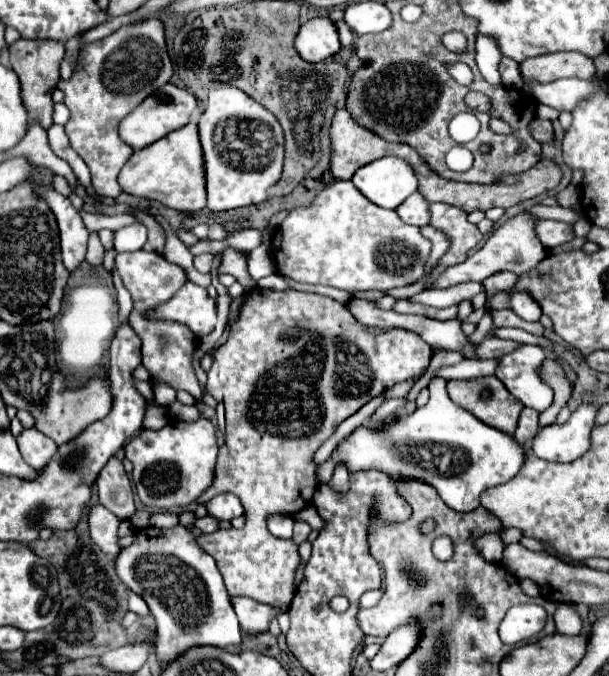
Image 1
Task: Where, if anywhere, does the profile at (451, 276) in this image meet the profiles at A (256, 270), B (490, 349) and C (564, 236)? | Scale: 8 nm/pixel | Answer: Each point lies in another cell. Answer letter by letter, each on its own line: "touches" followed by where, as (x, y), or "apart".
A: apart
B: apart
C: touches (537, 235)

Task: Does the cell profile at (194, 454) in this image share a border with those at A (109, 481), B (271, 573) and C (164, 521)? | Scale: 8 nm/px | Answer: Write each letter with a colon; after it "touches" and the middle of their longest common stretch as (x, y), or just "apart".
A: touches (132, 484)
B: touches (212, 475)
C: touches (164, 510)

